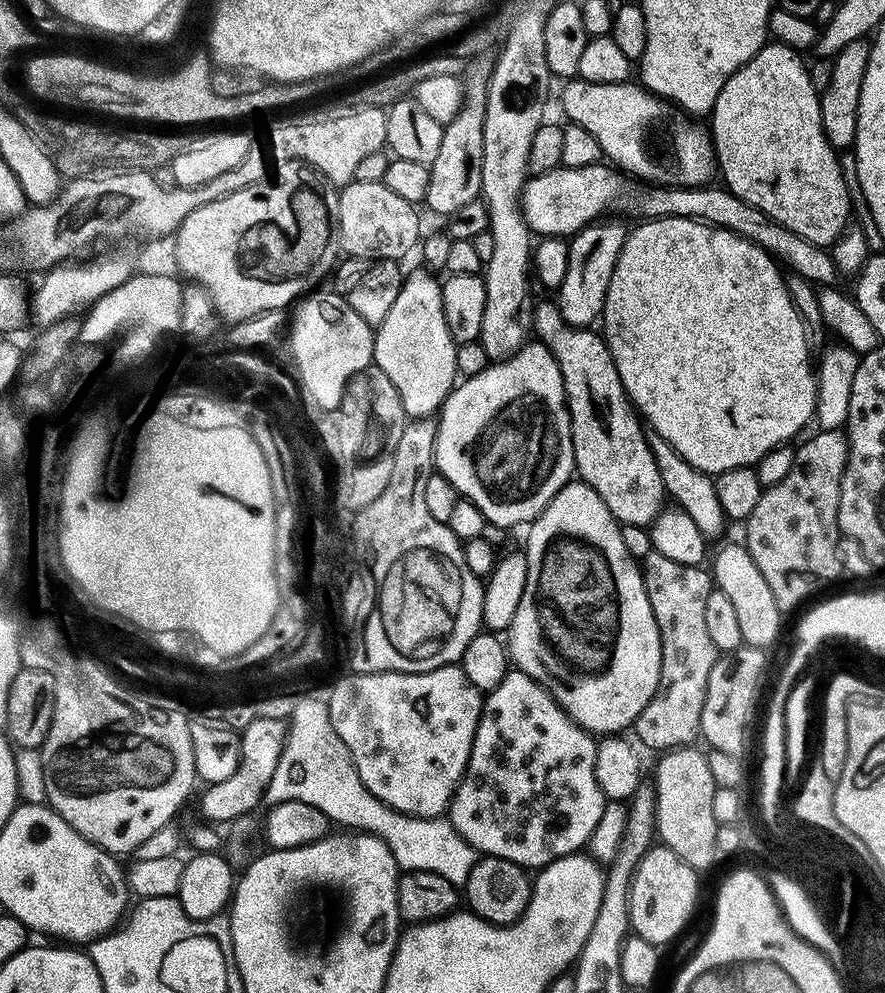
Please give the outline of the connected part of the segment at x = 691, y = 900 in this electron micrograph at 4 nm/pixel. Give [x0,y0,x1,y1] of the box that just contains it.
[628,846,697,946]

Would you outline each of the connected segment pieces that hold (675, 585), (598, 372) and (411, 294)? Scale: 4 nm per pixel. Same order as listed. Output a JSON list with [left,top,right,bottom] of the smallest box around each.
[[635,550,718,749],[530,300,666,529],[372,266,458,418]]

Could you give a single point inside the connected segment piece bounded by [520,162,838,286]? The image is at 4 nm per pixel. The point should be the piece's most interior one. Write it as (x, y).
(561, 202)

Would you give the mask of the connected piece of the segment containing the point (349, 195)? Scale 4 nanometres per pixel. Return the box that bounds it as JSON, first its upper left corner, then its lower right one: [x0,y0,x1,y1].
[336,180,421,261]

